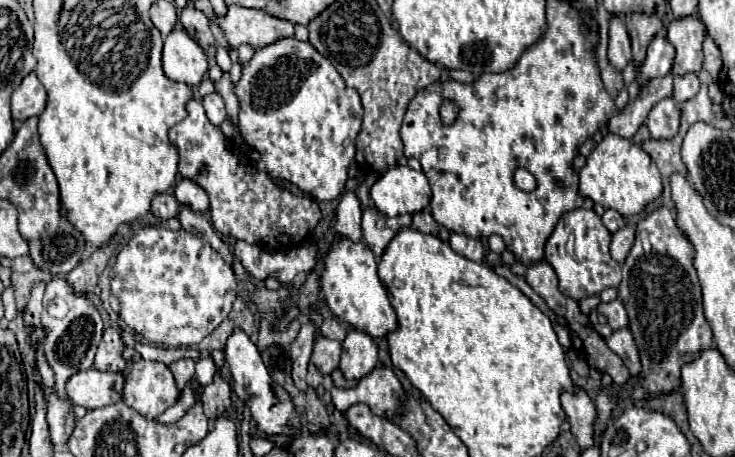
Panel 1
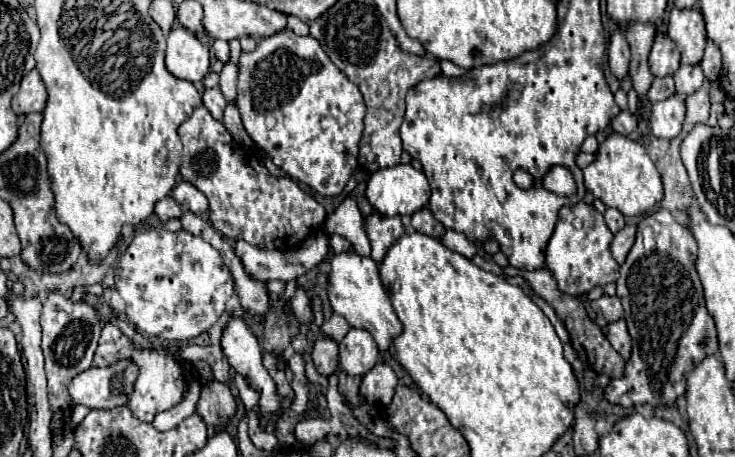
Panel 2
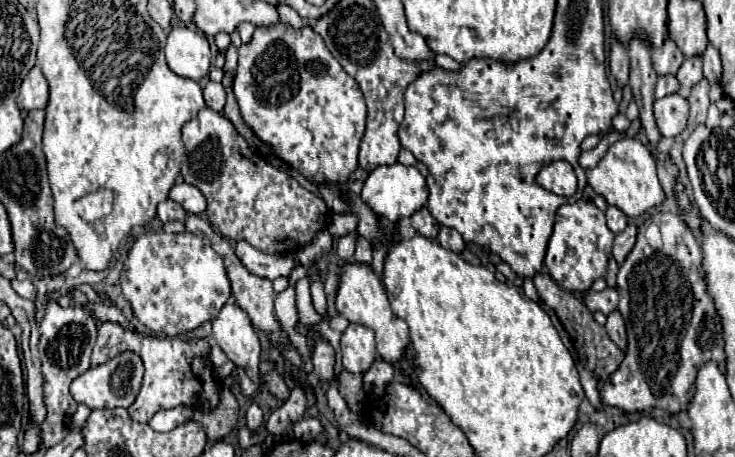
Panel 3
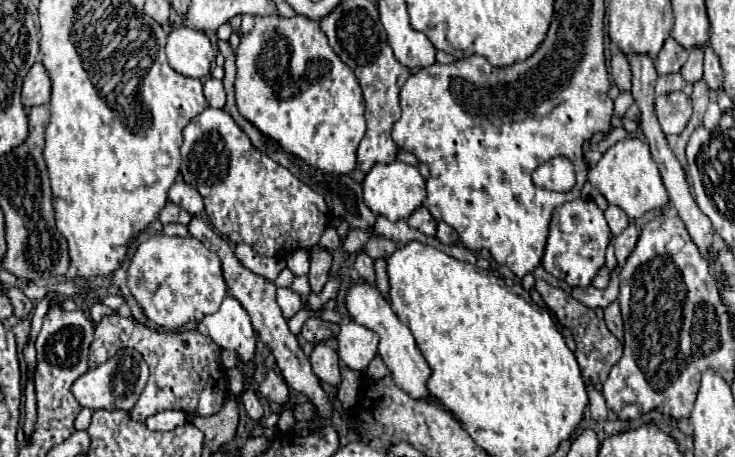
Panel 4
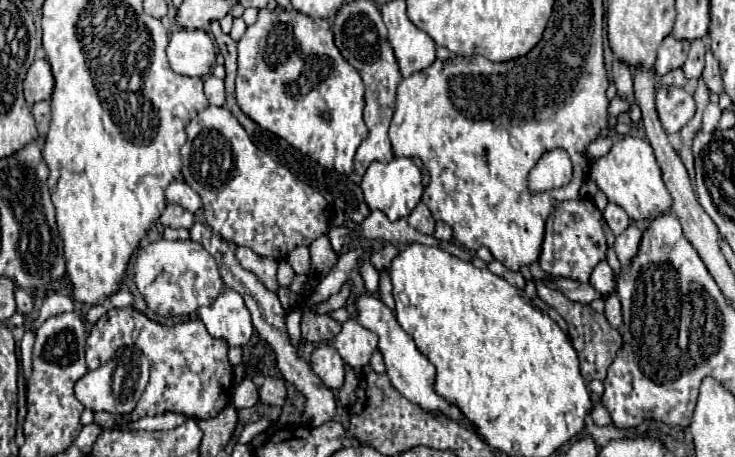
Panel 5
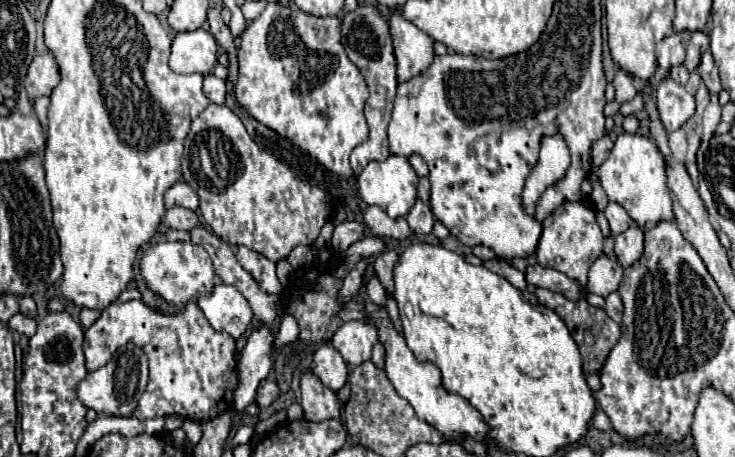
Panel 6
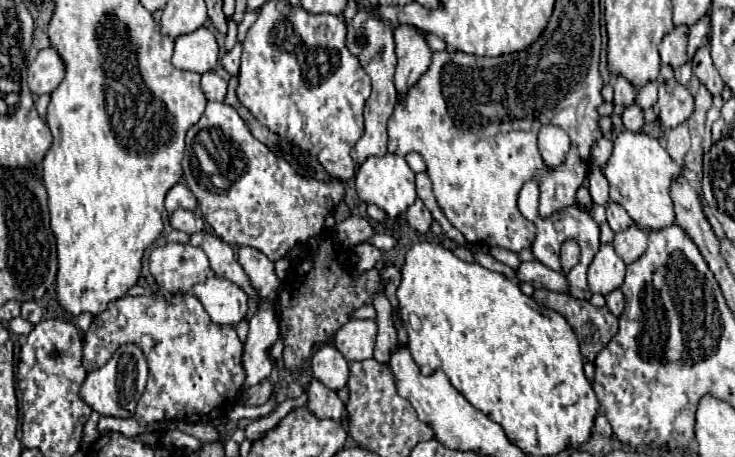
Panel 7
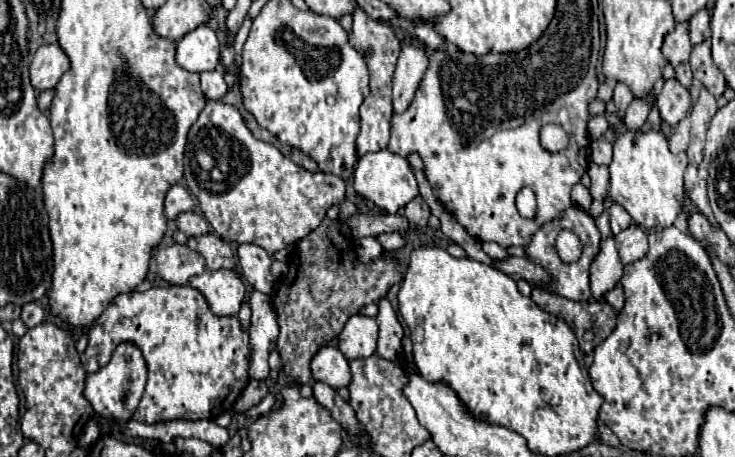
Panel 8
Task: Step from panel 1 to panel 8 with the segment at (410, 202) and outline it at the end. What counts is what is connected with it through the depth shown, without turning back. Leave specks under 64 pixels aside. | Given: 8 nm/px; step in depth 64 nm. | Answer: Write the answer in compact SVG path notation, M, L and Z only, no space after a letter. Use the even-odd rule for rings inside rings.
M388 150L368 152L358 158L358 164L354 168L354 190L366 200L374 202L384 212L400 212L404 204L408 204L412 198L420 194L418 180L414 178L414 172L408 160Z

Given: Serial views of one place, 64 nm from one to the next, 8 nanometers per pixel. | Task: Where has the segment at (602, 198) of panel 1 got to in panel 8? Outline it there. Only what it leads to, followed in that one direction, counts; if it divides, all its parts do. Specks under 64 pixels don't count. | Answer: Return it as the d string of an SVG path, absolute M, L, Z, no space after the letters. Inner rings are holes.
M660 130L624 132L614 142L614 158L610 162L610 196L626 208L626 212L646 230L668 228L676 220L684 202L684 170L688 166L686 152L672 154L668 138Z

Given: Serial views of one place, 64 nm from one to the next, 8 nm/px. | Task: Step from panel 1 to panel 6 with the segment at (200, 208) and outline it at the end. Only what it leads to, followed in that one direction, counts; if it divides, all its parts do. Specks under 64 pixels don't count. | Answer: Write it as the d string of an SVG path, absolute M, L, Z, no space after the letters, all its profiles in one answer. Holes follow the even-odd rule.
M176 182L172 188L168 188L164 194L164 202L166 202L166 208L172 208L172 206L182 206L188 210L198 208L198 196L186 182Z

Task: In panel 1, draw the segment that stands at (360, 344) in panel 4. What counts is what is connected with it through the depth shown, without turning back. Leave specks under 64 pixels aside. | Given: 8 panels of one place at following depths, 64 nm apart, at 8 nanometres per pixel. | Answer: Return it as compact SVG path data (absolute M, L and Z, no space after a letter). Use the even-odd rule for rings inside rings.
M350 330L342 342L340 370L346 380L364 378L378 364L378 346L360 330Z

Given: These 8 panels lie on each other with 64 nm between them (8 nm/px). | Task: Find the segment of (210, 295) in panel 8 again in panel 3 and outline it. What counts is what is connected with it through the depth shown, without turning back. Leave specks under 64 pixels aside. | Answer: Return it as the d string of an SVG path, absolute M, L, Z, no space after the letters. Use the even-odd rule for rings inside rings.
M226 302L216 318L212 318L212 338L214 342L228 354L228 358L246 370L248 378L254 384L262 384L258 376L260 362L260 340L248 318L248 314L236 306Z

